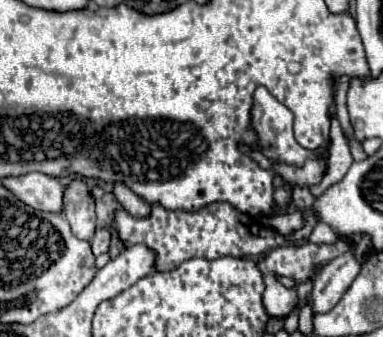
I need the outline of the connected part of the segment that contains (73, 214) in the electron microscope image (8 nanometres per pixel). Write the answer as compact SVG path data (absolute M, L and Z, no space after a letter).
M74 180L64 192L64 216L68 218L74 236L90 240L96 228L94 198L82 180Z

